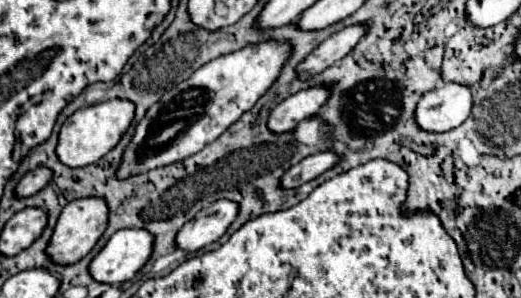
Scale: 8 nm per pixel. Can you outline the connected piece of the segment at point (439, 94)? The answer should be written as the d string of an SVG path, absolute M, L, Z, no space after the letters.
M442 83L422 95L416 121L424 131L450 131L464 123L472 111L472 91L460 83Z

